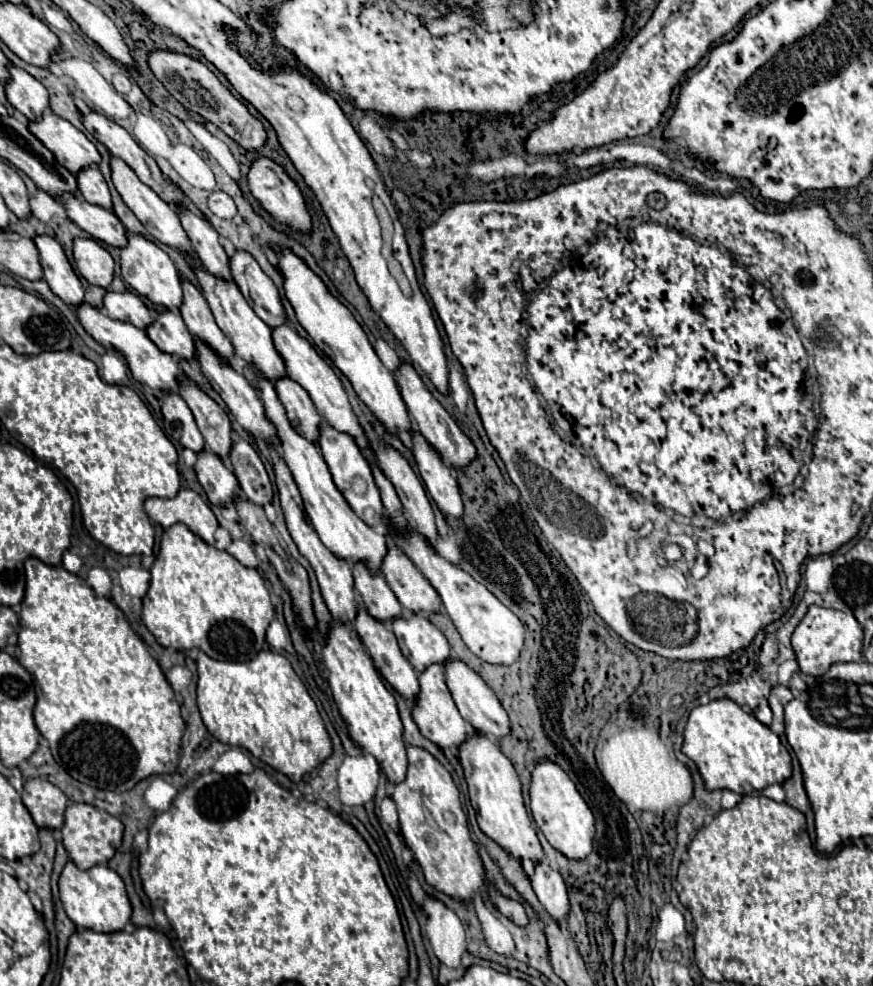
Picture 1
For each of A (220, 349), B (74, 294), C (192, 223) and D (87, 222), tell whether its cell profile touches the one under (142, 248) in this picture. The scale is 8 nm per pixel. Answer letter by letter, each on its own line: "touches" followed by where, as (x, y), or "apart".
A: touches (182, 291)
B: apart
C: apart
D: touches (127, 242)

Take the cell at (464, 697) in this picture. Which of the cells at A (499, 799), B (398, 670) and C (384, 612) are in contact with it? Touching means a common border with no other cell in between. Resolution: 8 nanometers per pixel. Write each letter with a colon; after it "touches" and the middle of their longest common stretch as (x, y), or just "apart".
A: touches (486, 735)
B: apart
C: apart

